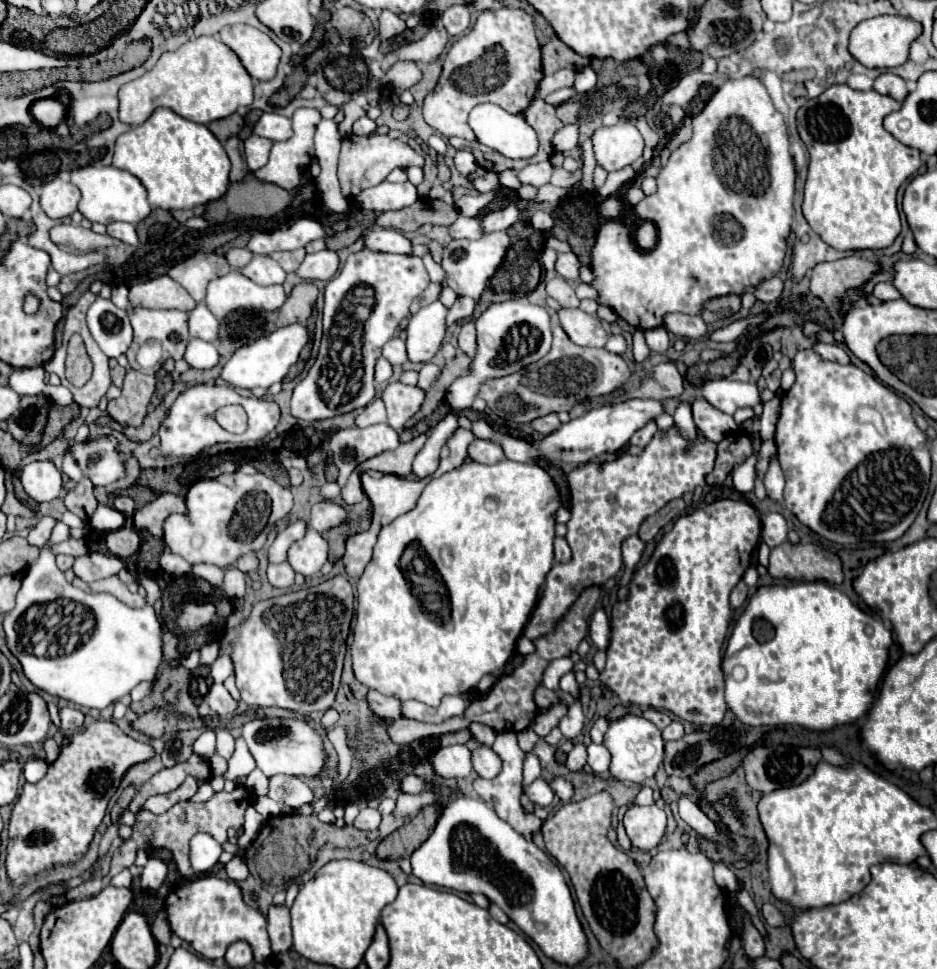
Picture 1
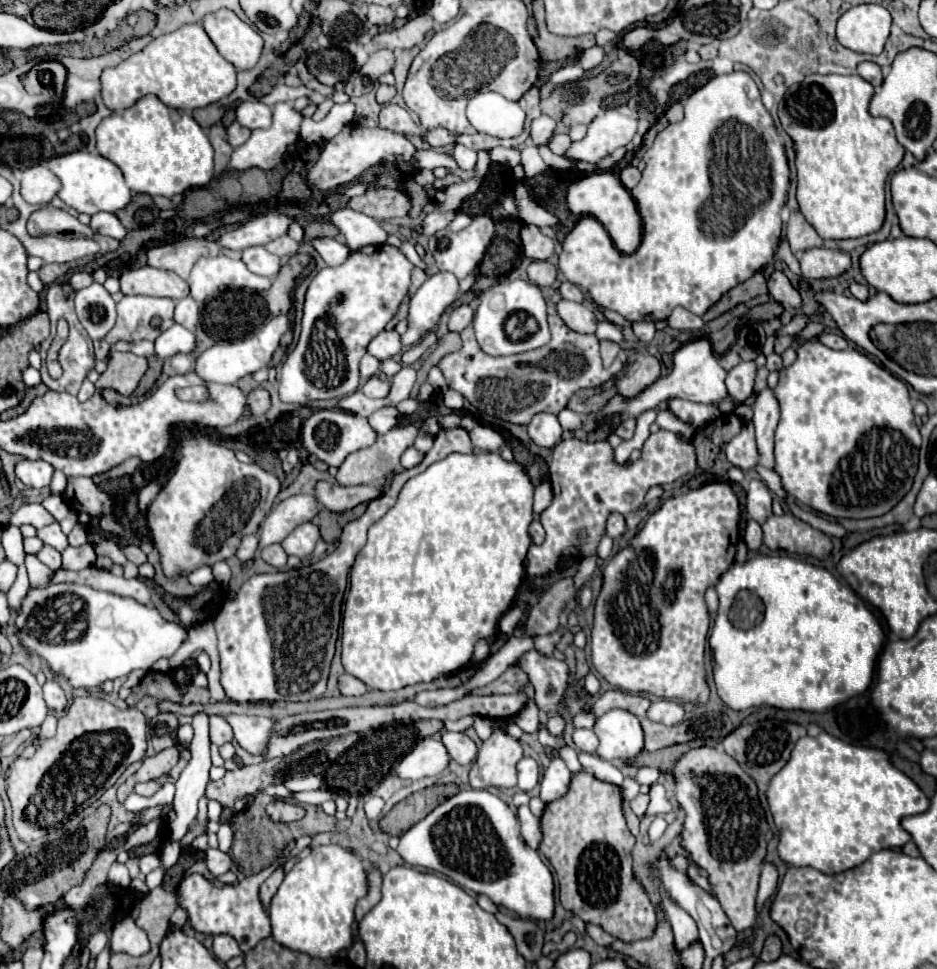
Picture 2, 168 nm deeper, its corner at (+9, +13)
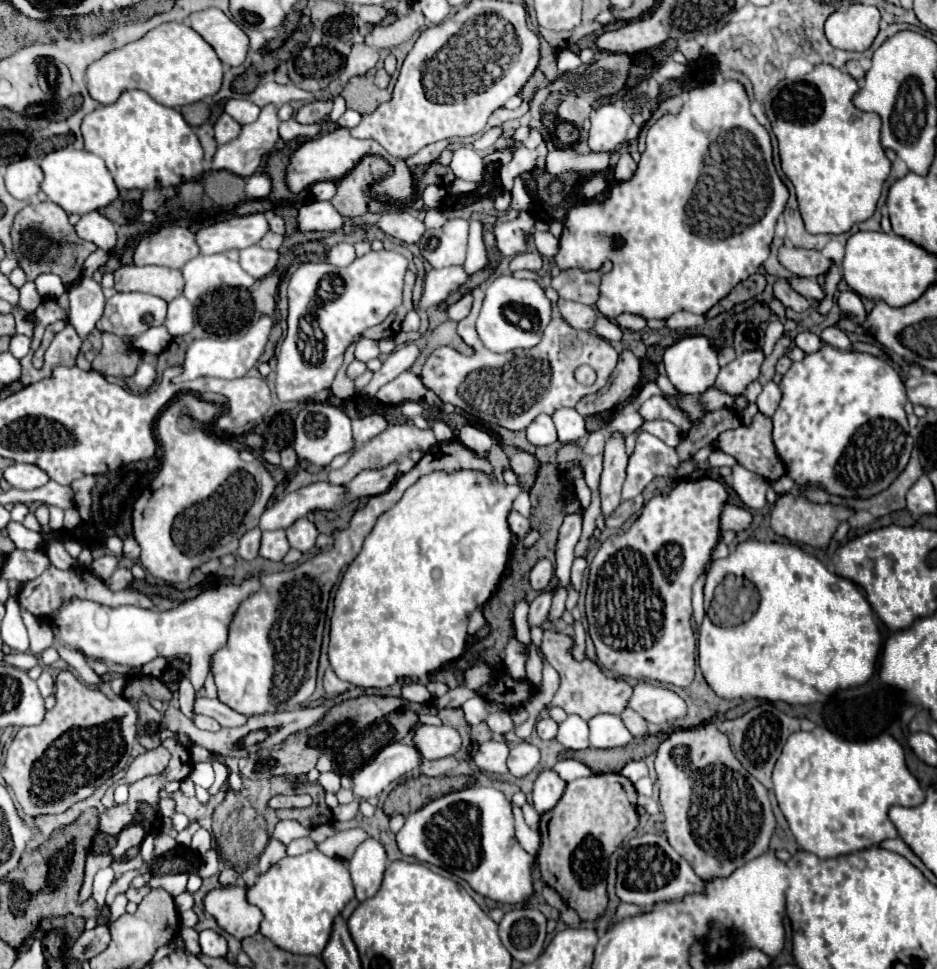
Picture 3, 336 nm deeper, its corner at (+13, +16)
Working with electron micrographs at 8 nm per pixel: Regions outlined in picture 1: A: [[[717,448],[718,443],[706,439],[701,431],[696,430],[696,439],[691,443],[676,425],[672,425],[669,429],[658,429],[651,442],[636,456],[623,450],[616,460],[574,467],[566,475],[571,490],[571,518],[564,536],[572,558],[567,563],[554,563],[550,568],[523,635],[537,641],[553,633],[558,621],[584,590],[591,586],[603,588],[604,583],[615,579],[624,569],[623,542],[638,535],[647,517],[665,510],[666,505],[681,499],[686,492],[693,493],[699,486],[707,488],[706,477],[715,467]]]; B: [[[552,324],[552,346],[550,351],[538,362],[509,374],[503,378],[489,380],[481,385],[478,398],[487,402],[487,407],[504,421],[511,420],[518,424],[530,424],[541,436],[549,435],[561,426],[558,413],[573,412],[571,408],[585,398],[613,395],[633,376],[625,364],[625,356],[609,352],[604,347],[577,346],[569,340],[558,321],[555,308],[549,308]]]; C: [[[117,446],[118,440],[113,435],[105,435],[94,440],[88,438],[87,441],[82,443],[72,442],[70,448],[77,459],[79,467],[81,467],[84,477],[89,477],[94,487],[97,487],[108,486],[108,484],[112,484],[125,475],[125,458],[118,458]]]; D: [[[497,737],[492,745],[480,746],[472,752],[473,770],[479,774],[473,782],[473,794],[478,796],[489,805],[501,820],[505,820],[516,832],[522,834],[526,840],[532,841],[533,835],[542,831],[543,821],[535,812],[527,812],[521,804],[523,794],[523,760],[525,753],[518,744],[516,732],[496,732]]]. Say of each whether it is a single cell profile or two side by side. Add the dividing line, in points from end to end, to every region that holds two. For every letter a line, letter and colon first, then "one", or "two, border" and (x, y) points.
A: one
B: two, border (557, 413), (552, 412), (541, 415), (529, 423)
C: one
D: two, border (492, 747), (500, 757), (502, 767), (493, 777), (479, 777)

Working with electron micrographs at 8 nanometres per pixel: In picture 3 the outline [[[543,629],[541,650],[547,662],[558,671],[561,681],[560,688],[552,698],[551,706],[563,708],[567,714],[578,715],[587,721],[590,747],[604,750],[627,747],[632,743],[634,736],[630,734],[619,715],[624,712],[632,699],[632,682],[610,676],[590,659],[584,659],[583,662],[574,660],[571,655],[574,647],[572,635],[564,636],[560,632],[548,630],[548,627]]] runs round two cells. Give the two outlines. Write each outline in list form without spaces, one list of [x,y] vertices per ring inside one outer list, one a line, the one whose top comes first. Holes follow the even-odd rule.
[[[548,627],[543,629],[544,637],[541,641],[541,650],[548,660],[547,662],[558,671],[561,681],[560,688],[558,688],[554,698],[552,698],[551,706],[563,708],[567,714],[578,715],[585,721],[603,713],[622,714],[628,707],[628,702],[632,699],[632,682],[610,676],[608,672],[600,669],[590,659],[584,659],[583,662],[574,660],[571,655],[574,647],[572,635],[564,636],[560,632],[548,630]]]
[[[603,713],[587,721],[590,747],[613,749],[627,747],[634,736],[630,734],[622,718],[617,714]]]

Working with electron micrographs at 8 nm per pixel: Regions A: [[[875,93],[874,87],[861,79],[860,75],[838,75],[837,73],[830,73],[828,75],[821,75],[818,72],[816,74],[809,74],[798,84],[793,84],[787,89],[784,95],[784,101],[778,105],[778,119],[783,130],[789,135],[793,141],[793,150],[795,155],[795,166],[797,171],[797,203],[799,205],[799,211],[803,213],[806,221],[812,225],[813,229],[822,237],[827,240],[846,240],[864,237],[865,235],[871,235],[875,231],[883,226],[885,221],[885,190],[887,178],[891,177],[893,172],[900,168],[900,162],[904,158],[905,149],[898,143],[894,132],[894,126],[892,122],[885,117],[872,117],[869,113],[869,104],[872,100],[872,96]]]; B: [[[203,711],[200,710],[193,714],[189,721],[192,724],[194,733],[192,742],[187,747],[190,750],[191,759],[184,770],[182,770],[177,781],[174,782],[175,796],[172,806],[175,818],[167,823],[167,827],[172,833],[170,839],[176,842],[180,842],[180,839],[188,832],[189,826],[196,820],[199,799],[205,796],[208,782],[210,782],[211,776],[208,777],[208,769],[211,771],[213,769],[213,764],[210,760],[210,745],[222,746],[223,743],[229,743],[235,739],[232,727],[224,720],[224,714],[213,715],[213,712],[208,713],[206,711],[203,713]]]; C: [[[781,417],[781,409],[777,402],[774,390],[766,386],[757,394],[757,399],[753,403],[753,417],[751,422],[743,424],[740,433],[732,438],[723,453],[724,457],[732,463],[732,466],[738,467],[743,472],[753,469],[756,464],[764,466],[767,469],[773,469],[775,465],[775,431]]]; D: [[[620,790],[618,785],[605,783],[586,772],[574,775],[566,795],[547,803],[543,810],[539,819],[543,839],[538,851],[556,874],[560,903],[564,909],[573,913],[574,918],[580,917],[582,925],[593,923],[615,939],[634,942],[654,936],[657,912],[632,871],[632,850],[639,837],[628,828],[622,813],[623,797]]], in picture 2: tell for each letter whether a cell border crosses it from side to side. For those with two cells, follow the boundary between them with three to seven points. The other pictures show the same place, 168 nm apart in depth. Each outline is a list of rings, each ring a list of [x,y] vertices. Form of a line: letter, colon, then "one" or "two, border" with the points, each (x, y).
A: one
B: two, border (209, 713), (208, 737), (211, 743)
C: two, border (751, 421), (754, 428), (759, 463)
D: one

